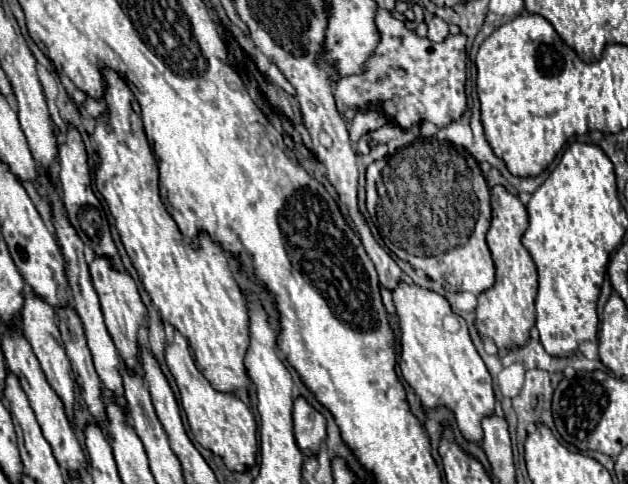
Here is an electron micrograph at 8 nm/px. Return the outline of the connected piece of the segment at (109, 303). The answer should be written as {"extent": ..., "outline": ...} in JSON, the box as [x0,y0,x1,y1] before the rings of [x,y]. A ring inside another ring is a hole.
{"extent":[89,254,147,368],"outline":[[[95,254],[93,262],[89,264],[89,272],[93,278],[93,286],[95,286],[99,300],[101,300],[101,310],[105,316],[107,330],[109,330],[109,334],[119,350],[119,356],[127,368],[137,368],[137,364],[139,364],[139,360],[137,360],[137,352],[139,352],[137,336],[139,336],[139,328],[147,326],[147,314],[145,314],[145,306],[139,298],[137,286],[133,282],[131,274],[127,270],[119,270],[109,256]]]}

